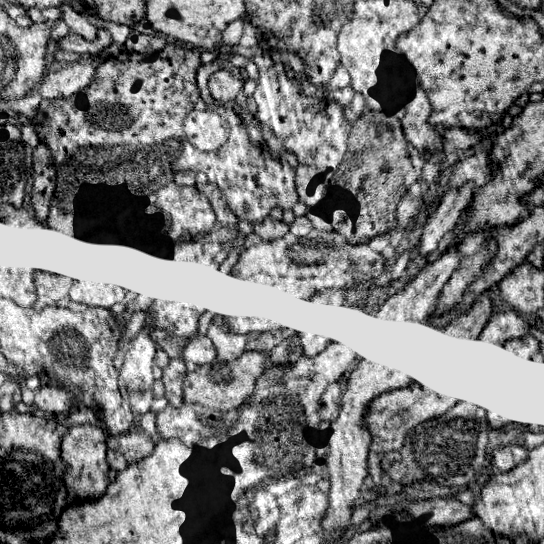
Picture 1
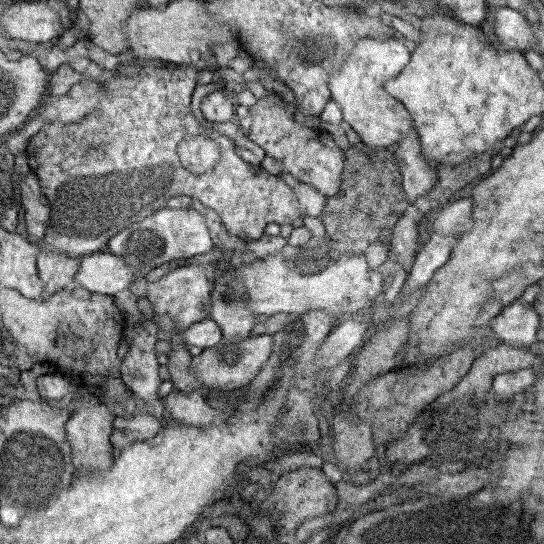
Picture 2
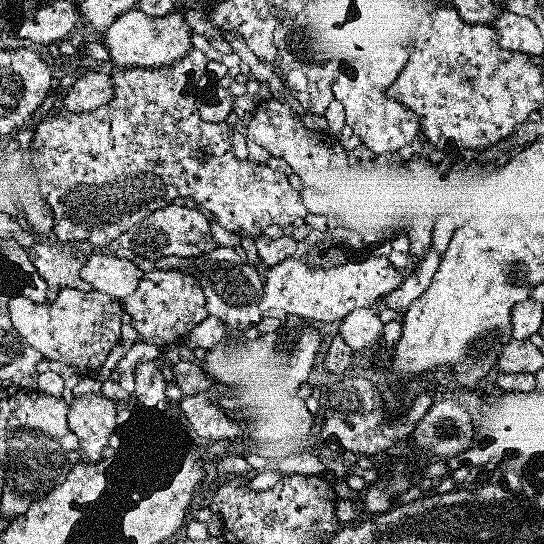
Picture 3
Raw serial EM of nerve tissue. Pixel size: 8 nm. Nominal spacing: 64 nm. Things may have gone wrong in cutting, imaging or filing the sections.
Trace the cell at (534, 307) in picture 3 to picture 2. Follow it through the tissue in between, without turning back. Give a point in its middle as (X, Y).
(518, 325)

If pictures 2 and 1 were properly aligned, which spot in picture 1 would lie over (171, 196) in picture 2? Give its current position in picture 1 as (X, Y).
(178, 170)

